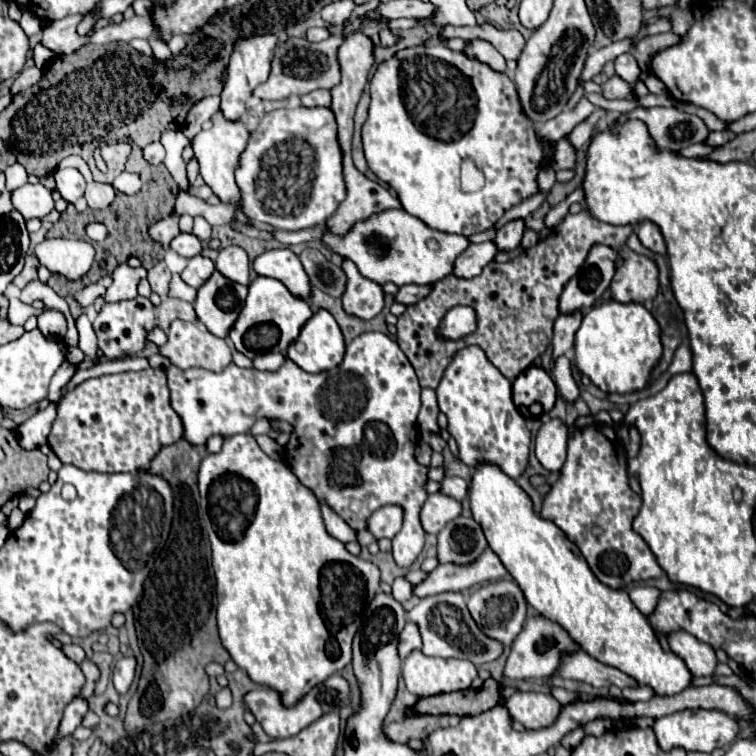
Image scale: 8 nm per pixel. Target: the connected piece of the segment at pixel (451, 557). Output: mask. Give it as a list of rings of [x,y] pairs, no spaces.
[[[457,516],[451,520],[437,536],[437,550],[439,562],[455,562],[455,564],[469,564],[473,562],[485,548],[487,540],[481,526],[469,516]]]

